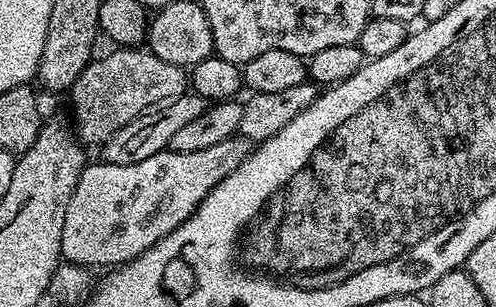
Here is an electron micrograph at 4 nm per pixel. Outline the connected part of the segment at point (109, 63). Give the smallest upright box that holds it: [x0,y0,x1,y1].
[69,46,189,146]

